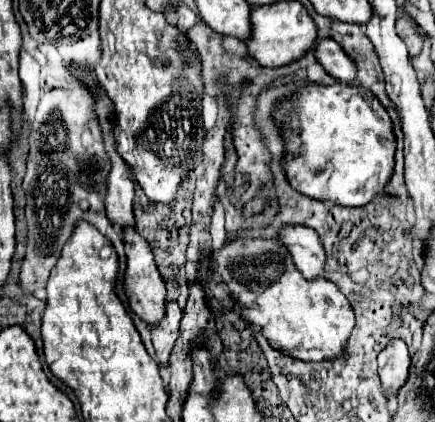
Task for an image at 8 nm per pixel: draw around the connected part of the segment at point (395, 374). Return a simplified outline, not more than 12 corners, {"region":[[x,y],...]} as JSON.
{"region":[[394,338],[378,354],[382,388],[394,396],[408,378],[410,354]]}

